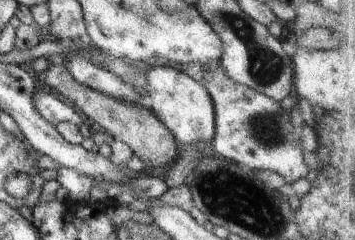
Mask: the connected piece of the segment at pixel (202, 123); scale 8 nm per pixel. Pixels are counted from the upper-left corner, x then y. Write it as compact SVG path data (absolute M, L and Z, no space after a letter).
M173 66L147 67L146 90L149 108L173 132L180 147L195 142L212 143L216 133L216 111L201 82Z

